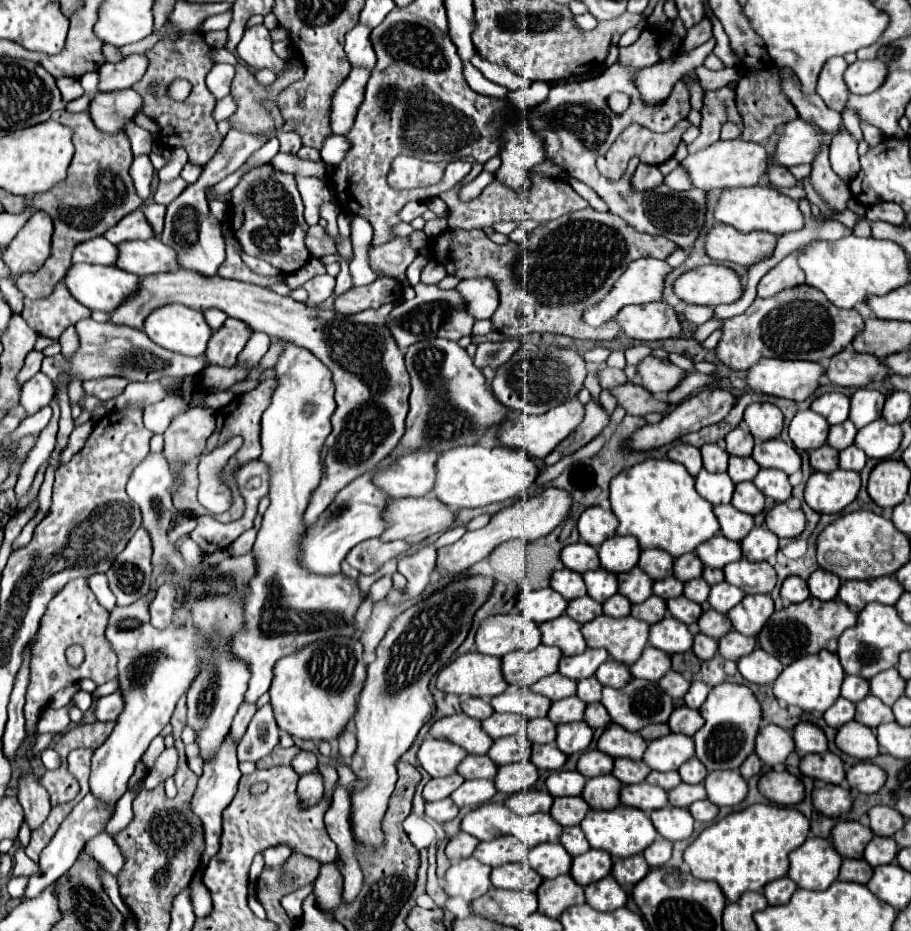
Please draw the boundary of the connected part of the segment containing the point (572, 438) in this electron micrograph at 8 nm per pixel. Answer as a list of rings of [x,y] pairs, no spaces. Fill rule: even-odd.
[[[589,401],[585,405],[585,417],[581,421],[581,425],[577,427],[577,431],[573,431],[567,439],[561,441],[561,445],[557,445],[547,457],[545,457],[545,465],[555,465],[561,457],[573,453],[575,449],[583,447],[585,443],[589,443],[595,435],[599,435],[609,423],[609,415],[601,409],[601,405]],[[573,449],[573,451],[569,451]]]

